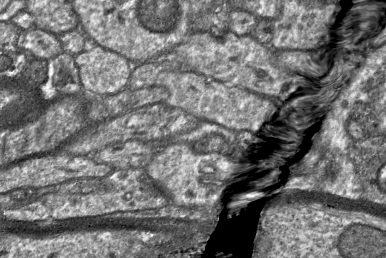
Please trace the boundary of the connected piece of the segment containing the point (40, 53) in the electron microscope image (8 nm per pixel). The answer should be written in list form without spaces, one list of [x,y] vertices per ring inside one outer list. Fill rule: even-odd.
[[[35,26],[20,32],[17,47],[31,58],[45,60],[50,60],[63,51],[57,35]]]

